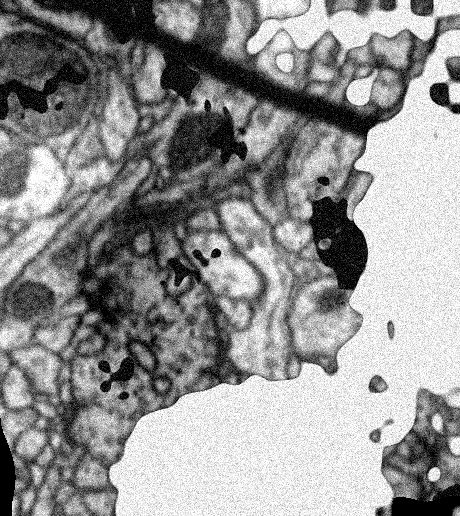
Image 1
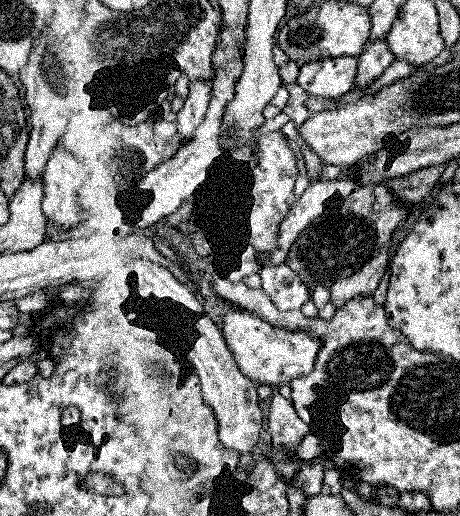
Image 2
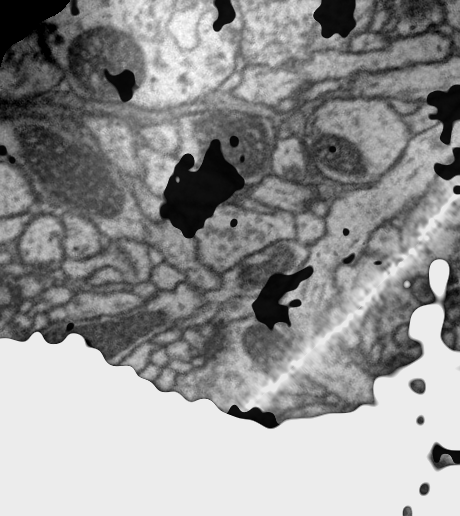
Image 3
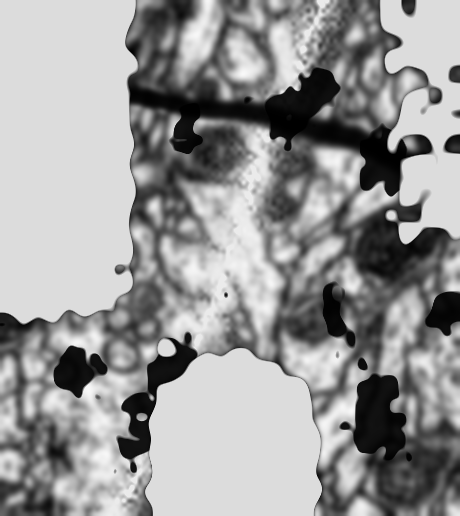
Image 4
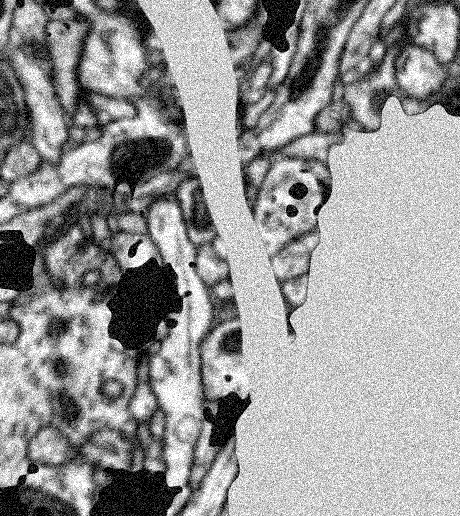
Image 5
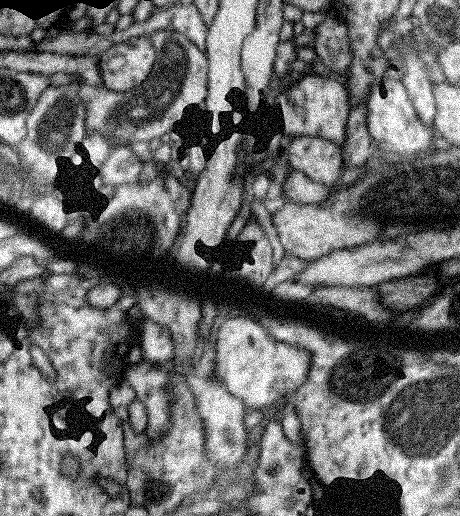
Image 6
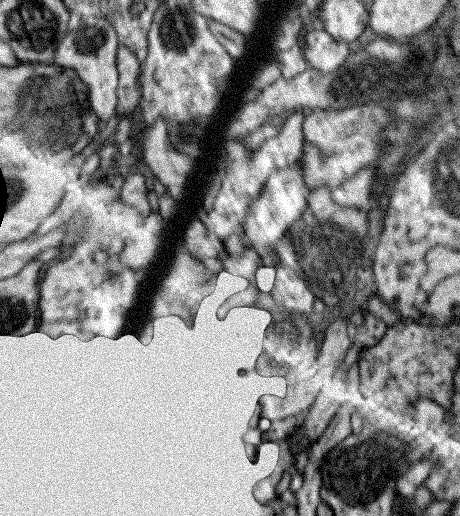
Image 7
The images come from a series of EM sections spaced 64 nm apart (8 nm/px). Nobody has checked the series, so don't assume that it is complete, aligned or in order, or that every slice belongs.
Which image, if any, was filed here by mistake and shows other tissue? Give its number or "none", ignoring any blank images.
none

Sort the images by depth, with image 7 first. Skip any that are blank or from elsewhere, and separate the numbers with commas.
7, 4, 3, 5, 1, 6, 2

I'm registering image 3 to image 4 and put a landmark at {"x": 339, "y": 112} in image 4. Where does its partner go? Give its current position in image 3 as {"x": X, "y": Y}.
{"x": 129, "y": 289}

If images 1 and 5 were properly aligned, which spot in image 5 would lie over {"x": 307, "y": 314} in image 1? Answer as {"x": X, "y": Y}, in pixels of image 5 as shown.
{"x": 220, "y": 350}

